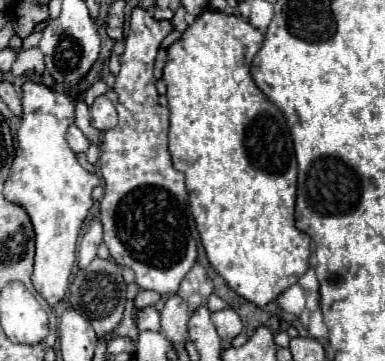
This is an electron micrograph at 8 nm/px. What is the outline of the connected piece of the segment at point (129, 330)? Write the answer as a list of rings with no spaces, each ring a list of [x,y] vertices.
[[[128,300],[128,302],[126,302],[124,320],[122,320],[122,324],[118,326],[118,330],[116,330],[116,336],[130,336],[130,338],[134,338],[134,340],[136,340],[138,332],[136,332],[134,324],[132,324],[132,308],[134,308],[134,304]]]

